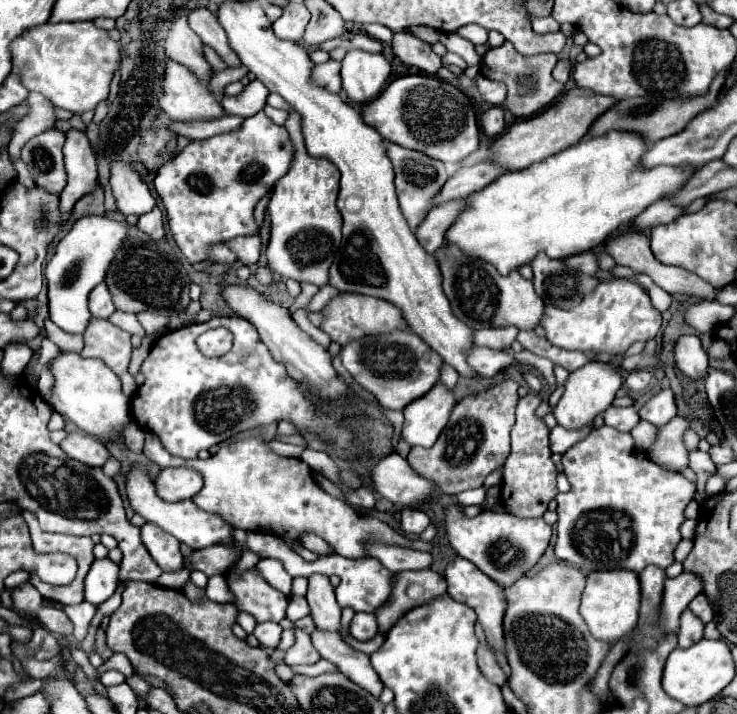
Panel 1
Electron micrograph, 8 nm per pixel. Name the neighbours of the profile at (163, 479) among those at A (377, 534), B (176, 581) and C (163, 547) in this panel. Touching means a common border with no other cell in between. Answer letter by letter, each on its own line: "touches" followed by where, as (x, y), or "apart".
A: touches (193, 469)
B: apart
C: apart

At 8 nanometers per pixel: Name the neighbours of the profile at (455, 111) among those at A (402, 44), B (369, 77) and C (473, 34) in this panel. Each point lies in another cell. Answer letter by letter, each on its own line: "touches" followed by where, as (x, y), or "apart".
A: touches (427, 74)
B: touches (377, 96)
C: apart

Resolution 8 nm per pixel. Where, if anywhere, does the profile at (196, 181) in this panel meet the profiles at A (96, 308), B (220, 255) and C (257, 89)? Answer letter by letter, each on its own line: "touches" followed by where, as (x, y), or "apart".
A: apart
B: touches (213, 246)
C: touches (253, 114)

